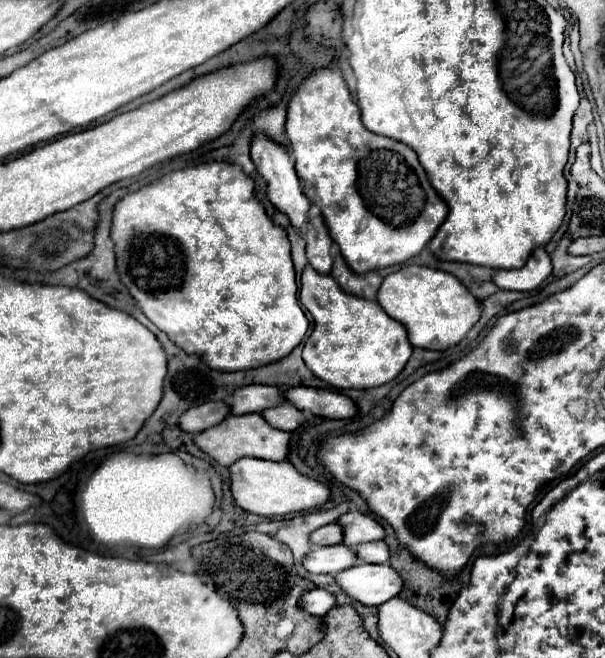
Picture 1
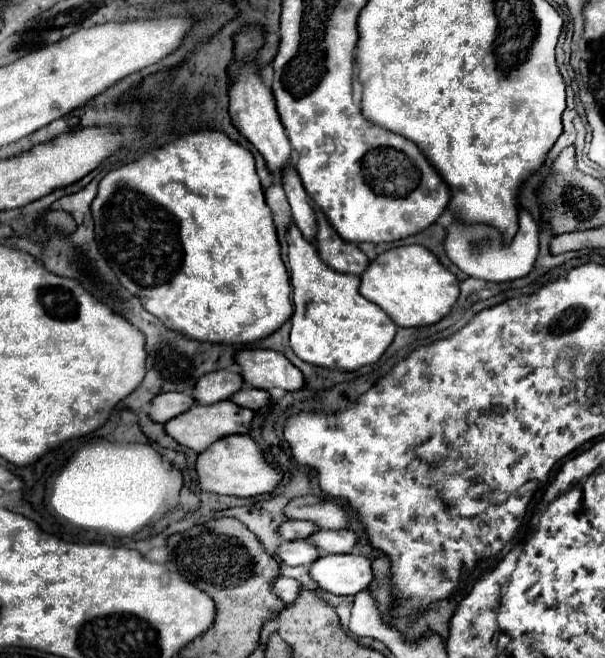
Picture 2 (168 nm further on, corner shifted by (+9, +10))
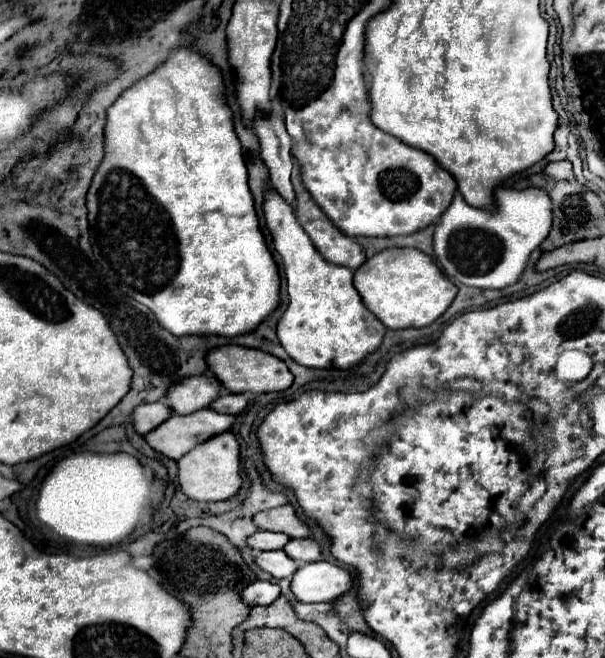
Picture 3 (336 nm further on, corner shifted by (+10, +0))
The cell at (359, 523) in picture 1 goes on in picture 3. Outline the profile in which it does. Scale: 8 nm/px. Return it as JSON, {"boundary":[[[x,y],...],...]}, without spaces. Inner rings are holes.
{"boundary":[[[290,503],[254,515],[254,523],[264,531],[280,531],[294,539],[310,537],[310,527],[294,513],[294,507]]]}

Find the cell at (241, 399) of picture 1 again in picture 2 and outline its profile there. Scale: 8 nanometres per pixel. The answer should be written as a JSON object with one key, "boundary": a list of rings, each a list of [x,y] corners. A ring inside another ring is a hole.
{"boundary":[[[223,369],[223,371],[207,373],[207,377],[199,377],[199,385],[195,385],[193,389],[193,397],[199,405],[211,405],[215,401],[229,399],[241,387],[243,387],[241,375]]]}

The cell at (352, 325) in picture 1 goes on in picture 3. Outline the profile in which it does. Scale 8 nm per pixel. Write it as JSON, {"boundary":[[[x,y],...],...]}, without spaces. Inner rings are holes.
{"boundary":[[[272,189],[264,201],[266,225],[286,273],[288,307],[278,323],[278,339],[286,353],[304,367],[354,369],[382,345],[386,327],[372,315],[352,285],[352,271],[330,265],[314,249],[310,237],[298,225],[292,207]]]}

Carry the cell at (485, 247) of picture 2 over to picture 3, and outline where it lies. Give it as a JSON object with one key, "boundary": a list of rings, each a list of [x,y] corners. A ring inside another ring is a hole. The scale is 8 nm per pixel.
{"boundary":[[[498,187],[496,209],[482,211],[470,207],[460,193],[440,217],[434,233],[434,253],[450,279],[478,289],[504,289],[514,285],[530,259],[530,253],[546,239],[552,227],[552,203],[546,191],[534,187],[514,191]]]}

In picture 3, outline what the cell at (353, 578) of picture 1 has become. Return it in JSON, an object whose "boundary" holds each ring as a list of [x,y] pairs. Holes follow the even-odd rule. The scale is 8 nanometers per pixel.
{"boundary":[[[328,561],[302,565],[292,577],[292,591],[300,603],[328,603],[352,589],[352,575]]]}

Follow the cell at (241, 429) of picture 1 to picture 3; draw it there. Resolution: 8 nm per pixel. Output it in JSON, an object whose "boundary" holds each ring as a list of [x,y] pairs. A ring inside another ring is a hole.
{"boundary":[[[214,409],[196,411],[194,415],[186,417],[172,413],[170,419],[162,423],[162,427],[156,427],[156,431],[146,435],[146,441],[158,453],[178,461],[196,445],[230,431],[234,421],[236,421],[234,415],[222,415],[216,413]]]}

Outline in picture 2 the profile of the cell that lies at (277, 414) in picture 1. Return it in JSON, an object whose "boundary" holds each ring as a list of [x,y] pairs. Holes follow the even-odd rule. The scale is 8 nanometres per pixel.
{"boundary":[[[243,387],[239,389],[239,393],[235,393],[235,397],[229,397],[231,401],[235,401],[237,405],[241,407],[247,407],[247,409],[261,409],[263,405],[267,405],[269,401],[269,393],[263,391],[263,389],[253,389],[253,387]]]}

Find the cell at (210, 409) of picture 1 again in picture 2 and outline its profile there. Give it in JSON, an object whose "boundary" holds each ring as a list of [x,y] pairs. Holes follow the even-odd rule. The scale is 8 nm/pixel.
{"boundary":[[[159,393],[159,397],[155,397],[155,401],[151,401],[149,417],[155,423],[167,423],[171,417],[177,417],[179,413],[187,411],[191,405],[195,405],[195,399],[191,395]]]}

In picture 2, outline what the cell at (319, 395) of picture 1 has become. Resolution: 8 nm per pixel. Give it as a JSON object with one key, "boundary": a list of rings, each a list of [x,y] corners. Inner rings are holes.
{"boundary":[[[241,349],[235,355],[235,363],[241,367],[243,381],[249,387],[295,391],[303,385],[301,371],[283,353],[273,349]]]}

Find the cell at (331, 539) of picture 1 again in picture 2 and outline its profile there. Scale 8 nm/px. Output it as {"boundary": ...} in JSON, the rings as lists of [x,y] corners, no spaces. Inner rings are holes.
{"boundary":[[[285,521],[279,527],[279,535],[285,541],[291,541],[291,539],[307,539],[315,531],[319,531],[319,527],[313,525],[311,521]]]}

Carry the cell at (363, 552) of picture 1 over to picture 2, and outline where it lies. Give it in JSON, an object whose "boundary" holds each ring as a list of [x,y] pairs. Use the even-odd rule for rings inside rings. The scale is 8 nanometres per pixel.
{"boundary":[[[337,529],[337,531],[323,531],[311,535],[311,543],[317,547],[319,555],[329,553],[351,553],[355,545],[355,533],[349,529]]]}

